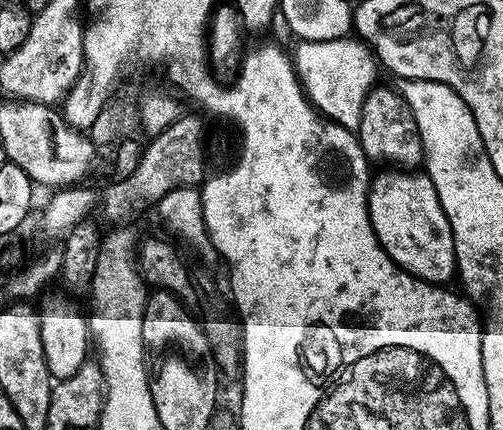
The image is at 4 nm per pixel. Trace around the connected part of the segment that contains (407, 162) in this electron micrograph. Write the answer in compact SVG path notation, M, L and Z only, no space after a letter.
M373 86L362 104L361 124L358 129L360 145L369 161L381 160L381 165L396 170L416 170L425 163L426 145L422 142L418 122L406 102L406 98L395 87Z

